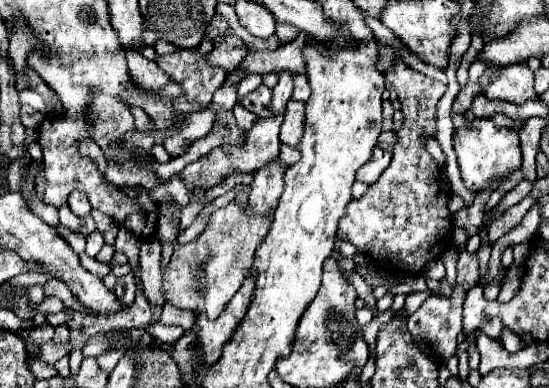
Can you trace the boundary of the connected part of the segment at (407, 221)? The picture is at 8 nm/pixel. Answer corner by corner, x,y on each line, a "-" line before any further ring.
393,65
385,73
385,79
395,87
403,113
403,125
397,131
397,141
393,145
393,159
391,165
385,169
385,173
367,189
367,193
361,199
349,201
347,213
339,221
337,239
353,243
357,251
363,253
369,261
373,261
373,265
377,265
379,269
399,269
407,275
419,275
425,269
425,265
441,257
447,251
447,247
451,247
453,241
453,221
447,209
447,201
449,201
447,181
435,159
425,149
427,137
435,137
435,107
447,87
437,79
413,71
409,65

